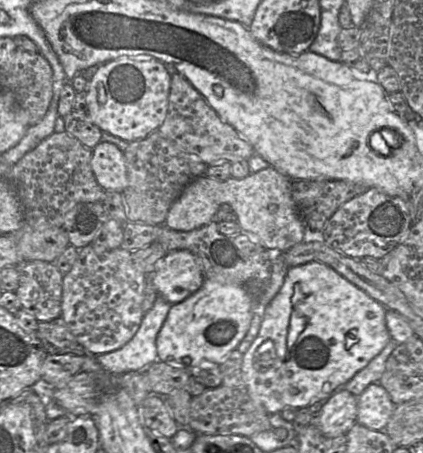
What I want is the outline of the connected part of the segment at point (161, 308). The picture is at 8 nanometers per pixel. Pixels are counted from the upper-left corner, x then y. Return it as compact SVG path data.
M158 295L129 342L115 351L94 356L99 370L109 375L123 375L139 372L158 361L156 338L170 307L171 304Z

